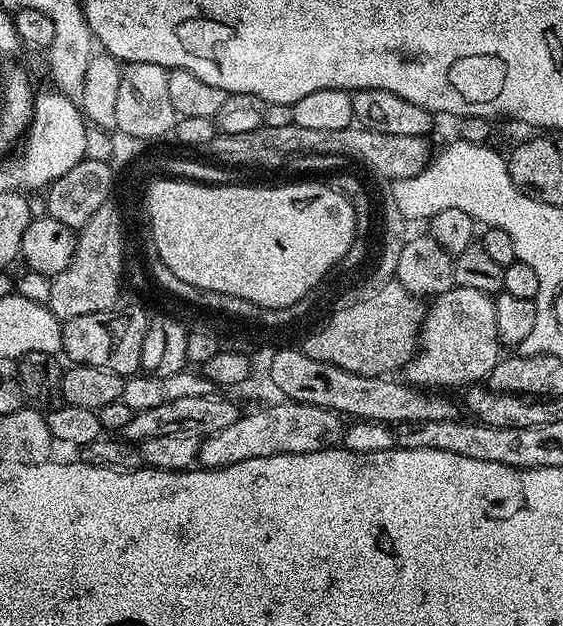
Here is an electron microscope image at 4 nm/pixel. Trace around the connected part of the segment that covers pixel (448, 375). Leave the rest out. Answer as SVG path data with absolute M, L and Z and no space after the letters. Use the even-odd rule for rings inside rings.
M456 286L434 297L430 304L423 318L421 347L405 365L406 383L429 390L451 390L447 388L486 381L501 358L494 299L481 290Z

